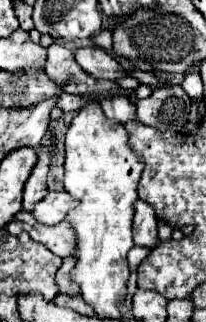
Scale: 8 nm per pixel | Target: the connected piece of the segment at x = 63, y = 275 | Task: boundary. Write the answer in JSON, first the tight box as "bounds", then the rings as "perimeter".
{"bounds":[57,258,79,294],"perimeter":[[[65,258],[65,260],[63,260],[63,266],[61,266],[59,272],[57,272],[57,286],[59,286],[61,292],[67,292],[67,294],[79,292],[79,288],[77,288],[75,282],[71,280],[71,270],[73,270],[73,266],[75,266],[75,260]]]}

